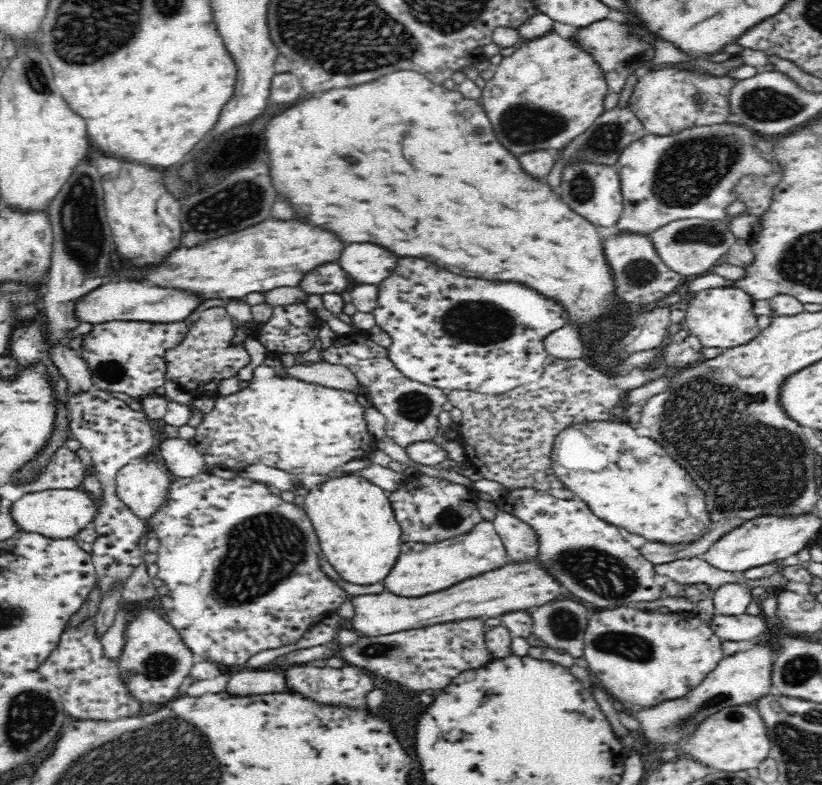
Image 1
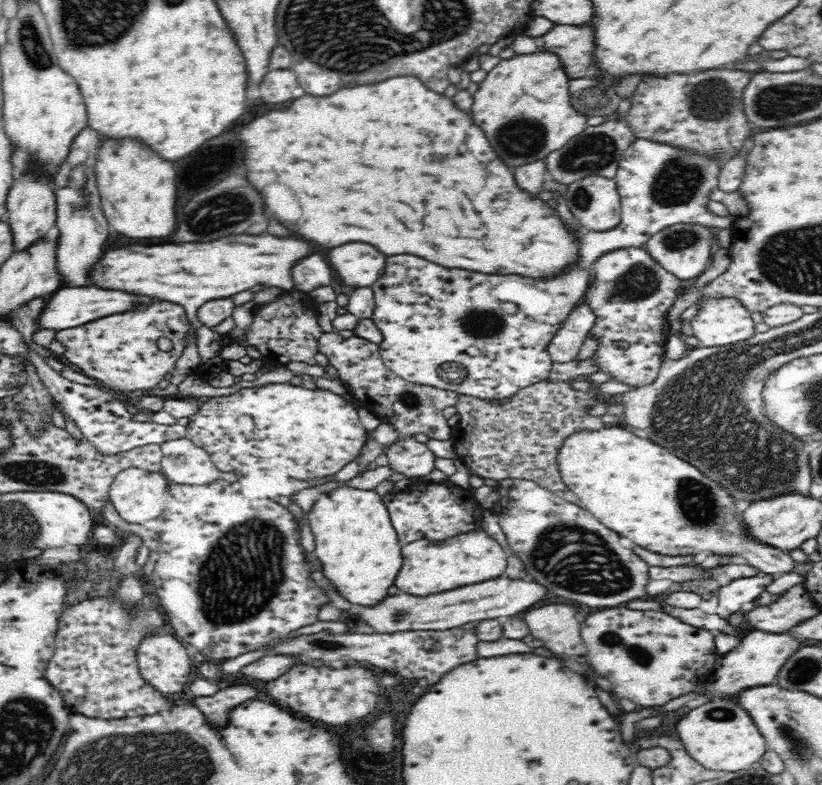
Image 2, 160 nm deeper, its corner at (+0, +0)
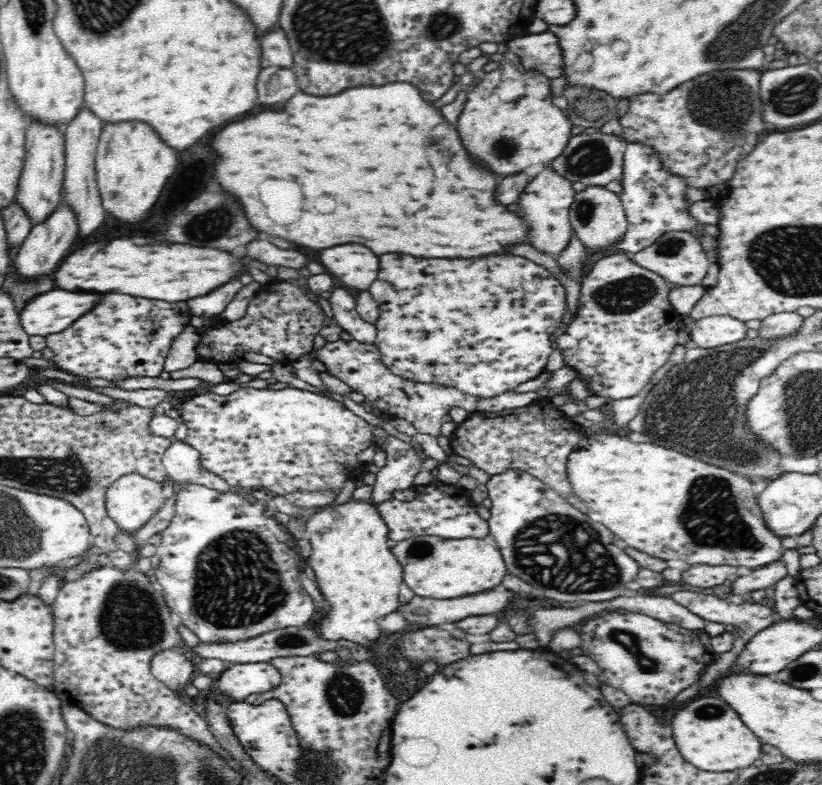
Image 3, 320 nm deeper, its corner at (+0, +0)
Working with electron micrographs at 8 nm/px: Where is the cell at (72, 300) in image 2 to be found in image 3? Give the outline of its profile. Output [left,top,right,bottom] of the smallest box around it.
[18,290,98,337]

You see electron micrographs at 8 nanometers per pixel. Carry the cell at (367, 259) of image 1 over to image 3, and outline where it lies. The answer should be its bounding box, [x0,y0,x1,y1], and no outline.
[320,244,378,291]

